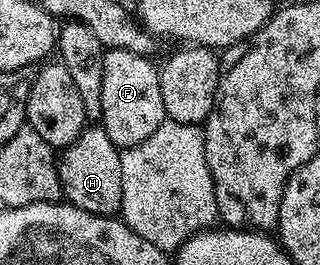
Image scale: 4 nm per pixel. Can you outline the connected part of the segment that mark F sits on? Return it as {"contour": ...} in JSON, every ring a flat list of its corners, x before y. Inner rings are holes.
{"contour":[[108,48,103,53,101,76,101,127,109,134,115,147,130,150,148,143,158,128,164,127,167,111,161,102,161,82,156,61,133,50]]}

